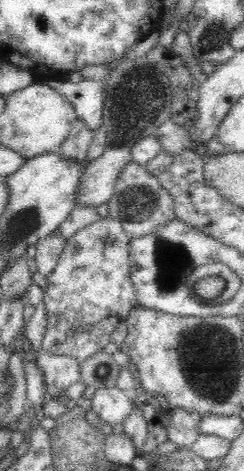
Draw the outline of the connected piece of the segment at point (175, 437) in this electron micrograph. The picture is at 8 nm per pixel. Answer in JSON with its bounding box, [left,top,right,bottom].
[168,407,201,450]

